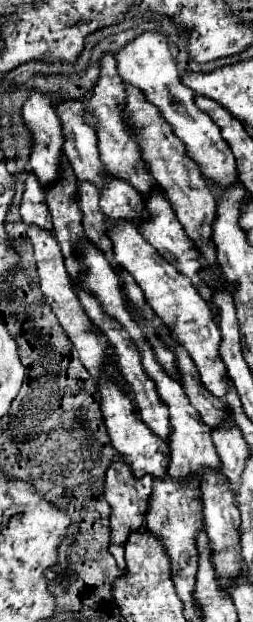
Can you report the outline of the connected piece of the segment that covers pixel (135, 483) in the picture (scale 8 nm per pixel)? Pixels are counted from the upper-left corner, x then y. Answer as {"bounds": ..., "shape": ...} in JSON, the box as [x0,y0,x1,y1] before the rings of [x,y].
{"bounds":[104,456,152,570],"shape":[[[120,456],[120,458],[114,458],[106,470],[106,476],[104,476],[104,500],[110,504],[110,554],[116,558],[116,564],[120,570],[126,570],[126,564],[124,564],[124,550],[122,550],[122,544],[126,542],[128,534],[132,530],[140,530],[142,528],[142,510],[146,510],[146,498],[150,498],[150,482],[152,482],[152,476],[142,476],[142,478],[136,478],[132,474],[132,468],[130,464]]]}

